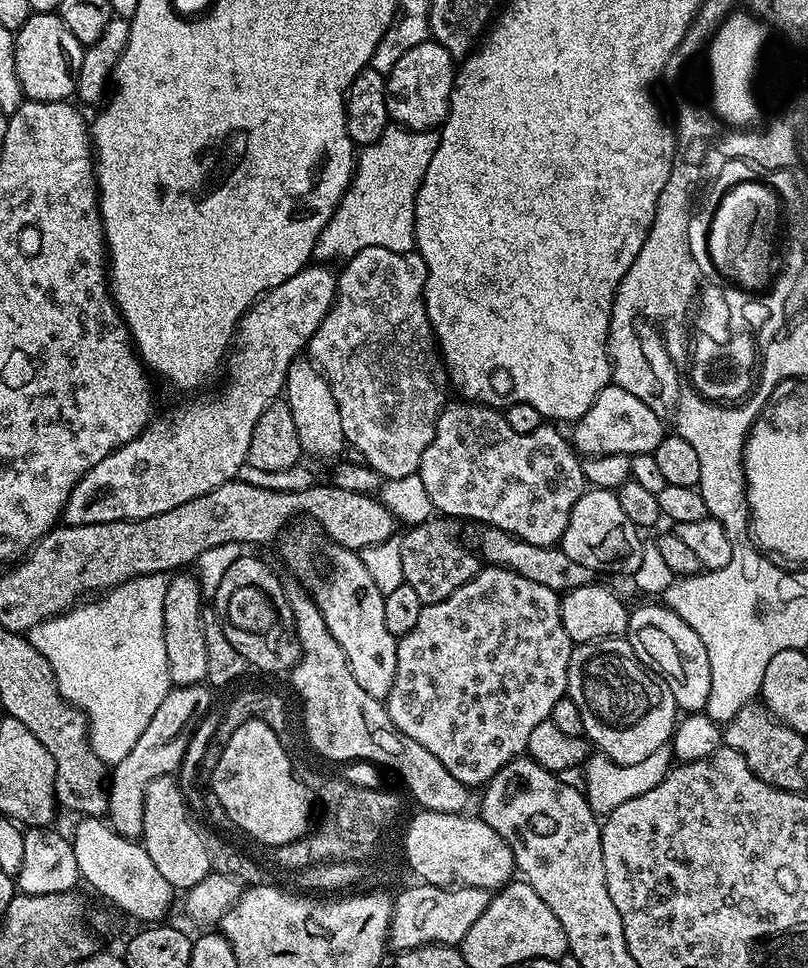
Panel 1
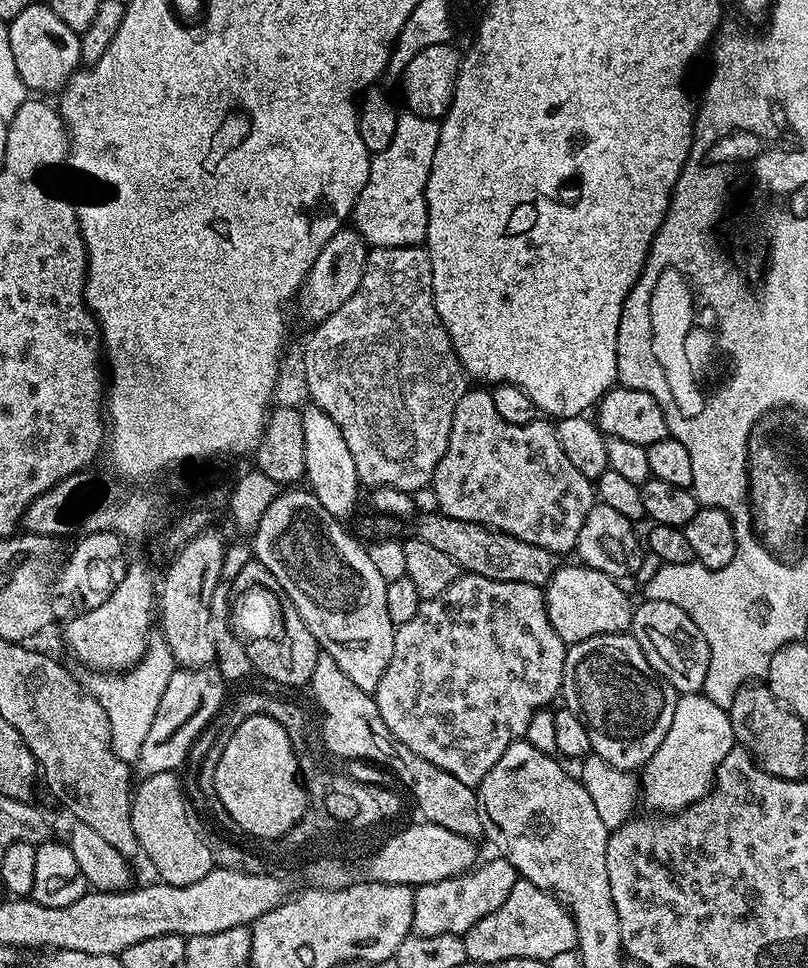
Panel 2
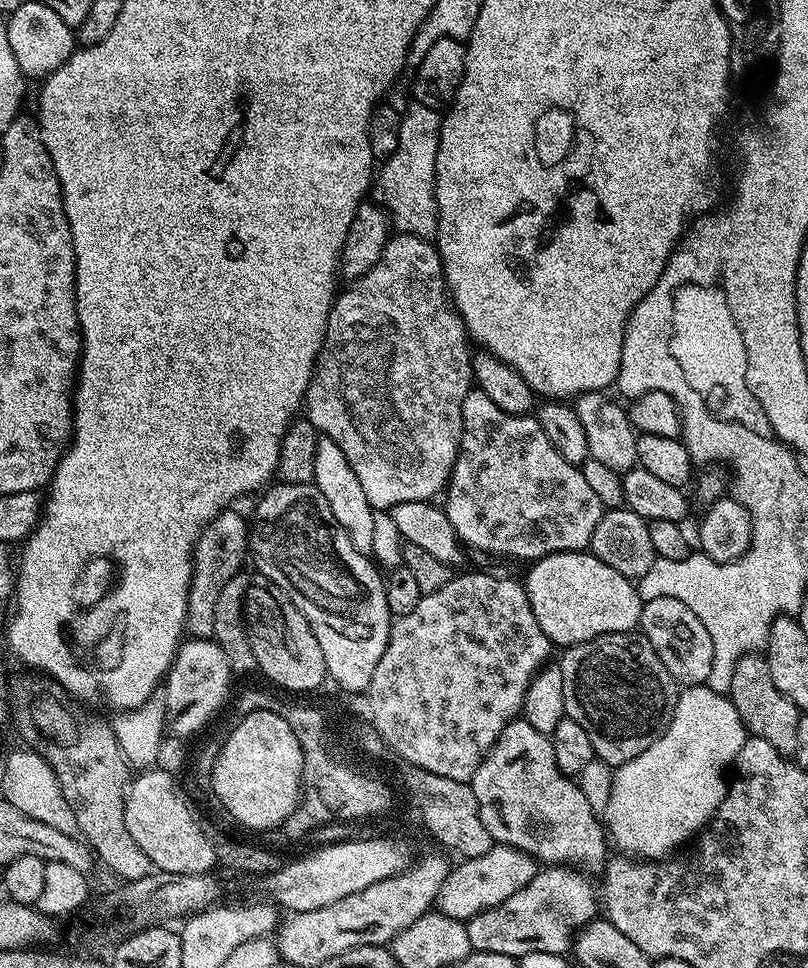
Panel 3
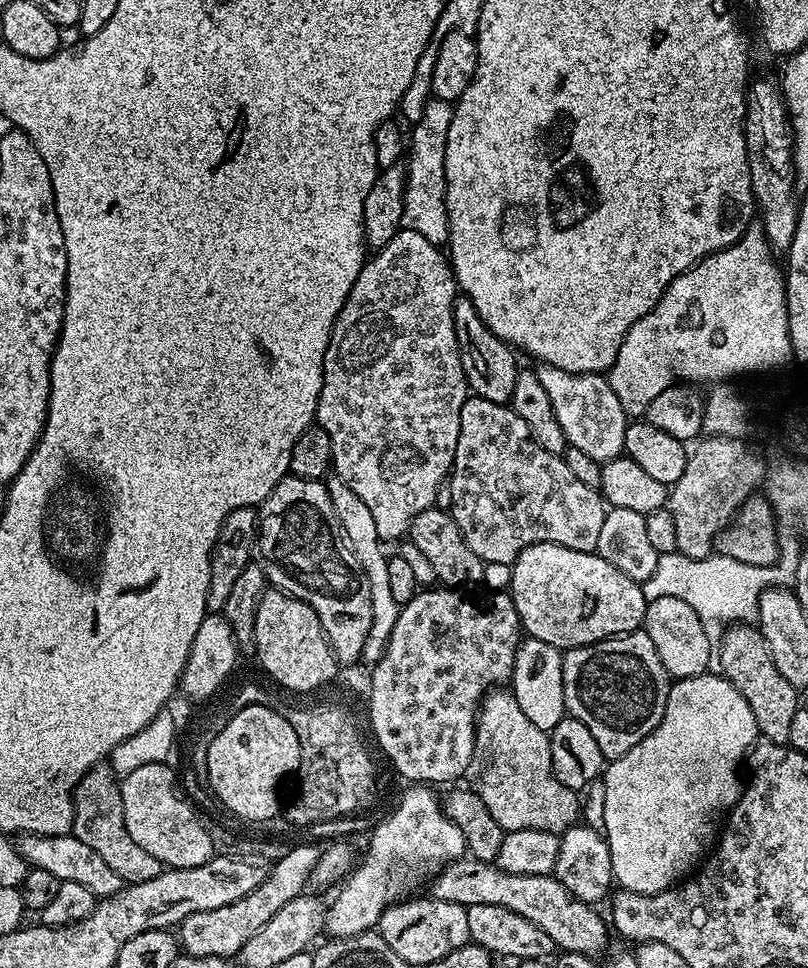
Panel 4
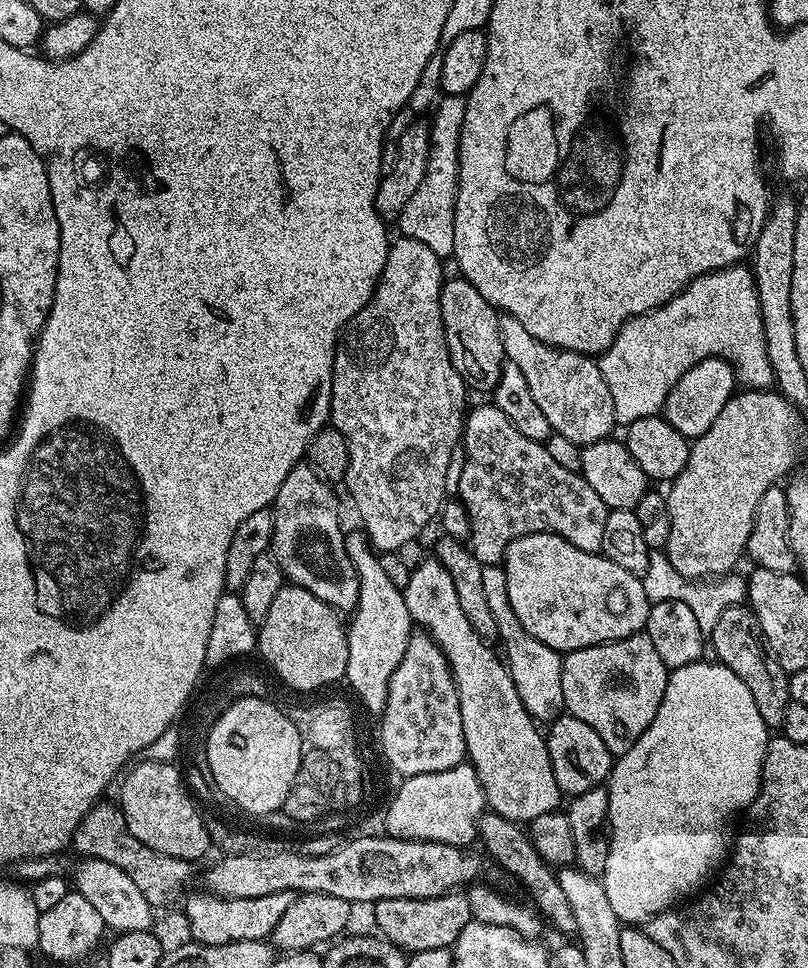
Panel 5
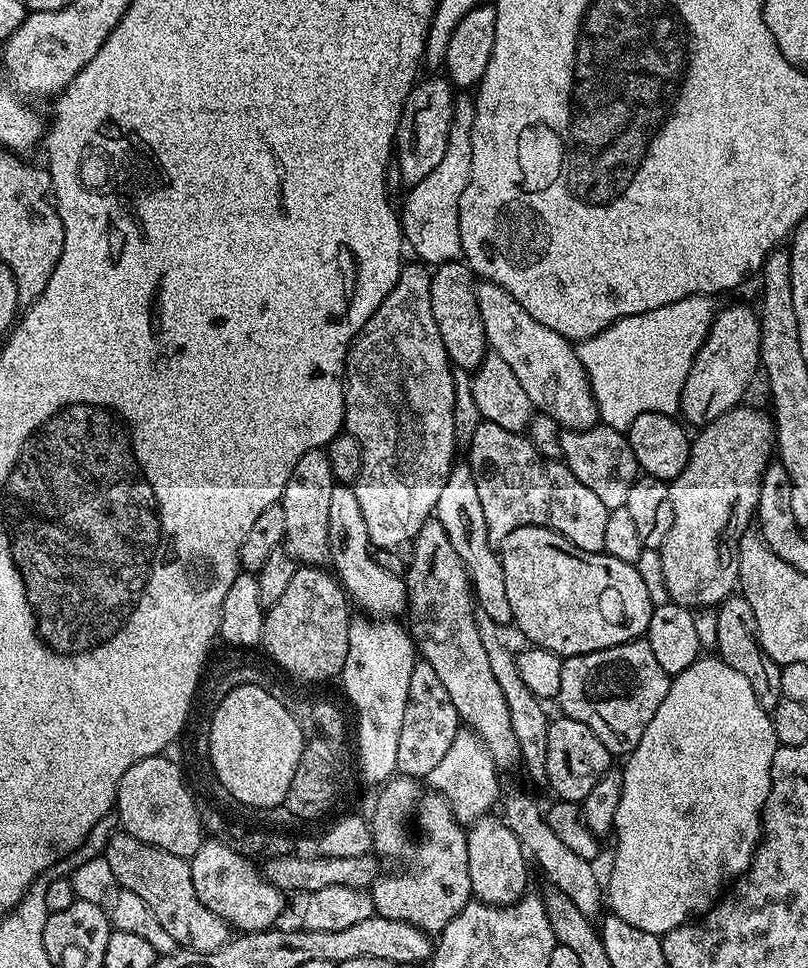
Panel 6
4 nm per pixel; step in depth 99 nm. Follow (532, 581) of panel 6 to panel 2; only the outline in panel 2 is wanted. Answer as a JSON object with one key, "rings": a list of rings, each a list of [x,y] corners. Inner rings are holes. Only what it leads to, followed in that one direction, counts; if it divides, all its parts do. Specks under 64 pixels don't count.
{"rings":[[[571,562],[565,566],[557,567],[556,573],[548,579],[543,589],[546,614],[549,615],[550,625],[557,631],[558,636],[566,645],[577,644],[586,638],[594,638],[602,634],[615,632],[627,633],[632,626],[633,601],[628,601],[628,596],[619,588],[617,581],[611,576],[602,574],[593,568],[585,568],[579,562]]]}

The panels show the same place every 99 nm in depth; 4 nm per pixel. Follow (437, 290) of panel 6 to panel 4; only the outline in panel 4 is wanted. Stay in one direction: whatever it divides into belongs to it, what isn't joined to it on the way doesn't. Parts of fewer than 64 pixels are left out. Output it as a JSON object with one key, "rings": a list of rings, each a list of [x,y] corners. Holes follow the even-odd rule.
{"rings":[[[457,298],[452,309],[458,354],[462,358],[462,370],[469,389],[490,402],[508,404],[514,394],[514,384],[518,382],[518,374],[522,371],[521,365],[516,365],[517,353],[505,340],[498,338],[498,334],[494,334],[494,330],[490,330],[486,322],[482,322],[478,310],[474,310],[474,302]]]}

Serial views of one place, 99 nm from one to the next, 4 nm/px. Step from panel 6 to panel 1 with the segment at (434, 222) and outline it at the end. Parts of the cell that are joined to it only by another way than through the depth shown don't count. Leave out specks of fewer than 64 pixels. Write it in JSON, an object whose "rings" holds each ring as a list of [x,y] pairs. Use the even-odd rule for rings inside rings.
{"rings":[[[389,126],[378,142],[363,145],[359,149],[356,170],[352,174],[352,181],[348,183],[346,194],[338,202],[330,222],[318,238],[315,259],[320,262],[344,262],[370,246],[382,246],[395,252],[413,251],[416,247],[416,195],[422,186],[422,178],[426,178],[430,158],[434,158],[434,150],[438,150],[439,141],[440,133],[436,130],[415,132],[409,128]]]}

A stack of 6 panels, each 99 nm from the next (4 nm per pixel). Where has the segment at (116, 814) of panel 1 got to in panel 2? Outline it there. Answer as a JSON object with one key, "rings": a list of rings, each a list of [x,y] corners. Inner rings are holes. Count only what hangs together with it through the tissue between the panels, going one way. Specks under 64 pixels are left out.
{"rings":[[[214,666],[206,668],[181,668],[166,682],[166,690],[158,704],[157,714],[146,740],[142,745],[141,754],[134,763],[141,777],[176,772],[189,759],[192,747],[201,739],[200,731],[217,719],[217,712],[224,701],[226,681]]]}

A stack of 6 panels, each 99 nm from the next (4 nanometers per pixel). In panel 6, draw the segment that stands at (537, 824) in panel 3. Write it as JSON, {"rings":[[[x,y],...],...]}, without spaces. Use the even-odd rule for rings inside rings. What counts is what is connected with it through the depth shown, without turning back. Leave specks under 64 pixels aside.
{"rings":[[[430,519],[418,530],[416,539],[411,541],[412,560],[406,564],[407,609],[406,627],[415,644],[417,653],[423,663],[434,666],[434,674],[446,686],[446,694],[450,694],[450,702],[454,702],[454,710],[458,710],[461,721],[480,739],[497,769],[504,770],[513,762],[519,761],[520,750],[518,738],[514,738],[514,729],[510,726],[510,710],[506,710],[506,697],[502,695],[502,686],[498,686],[498,678],[490,670],[490,661],[486,659],[486,650],[478,635],[476,610],[472,594],[472,582],[468,579],[466,566],[462,566],[462,558],[454,550],[446,530],[442,530],[442,522]]]}

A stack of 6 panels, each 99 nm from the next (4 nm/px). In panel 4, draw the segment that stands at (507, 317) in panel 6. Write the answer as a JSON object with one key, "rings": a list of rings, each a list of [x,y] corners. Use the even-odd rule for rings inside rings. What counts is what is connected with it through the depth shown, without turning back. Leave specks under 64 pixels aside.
{"rings":[[[540,364],[535,374],[538,382],[542,382],[546,394],[550,394],[554,418],[558,418],[558,426],[562,426],[562,434],[566,434],[571,447],[582,450],[582,454],[594,458],[601,466],[607,460],[624,455],[630,417],[622,410],[618,394],[614,394],[603,375],[595,372],[567,372],[549,364]]]}

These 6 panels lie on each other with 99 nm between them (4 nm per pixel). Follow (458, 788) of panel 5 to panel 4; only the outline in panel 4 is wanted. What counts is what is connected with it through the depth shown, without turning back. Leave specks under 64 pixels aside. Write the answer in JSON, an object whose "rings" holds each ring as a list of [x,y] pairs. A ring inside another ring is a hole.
{"rings":[[[428,786],[409,788],[412,789],[399,797],[389,815],[371,829],[372,845],[368,848],[368,861],[347,877],[348,885],[337,894],[333,904],[327,905],[324,927],[329,937],[357,936],[373,931],[389,905],[407,897],[411,888],[419,886],[423,876],[431,877],[451,860],[465,855],[462,830],[450,822],[438,796],[436,800],[432,793],[435,791]]]}

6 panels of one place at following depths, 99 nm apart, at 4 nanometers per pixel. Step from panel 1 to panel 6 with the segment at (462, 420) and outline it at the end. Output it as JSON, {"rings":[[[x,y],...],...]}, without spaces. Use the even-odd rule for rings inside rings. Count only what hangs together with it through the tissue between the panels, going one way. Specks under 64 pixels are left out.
{"rings":[[[481,419],[480,425],[472,432],[472,441],[468,444],[466,462],[472,471],[474,486],[478,486],[478,498],[482,501],[482,514],[486,518],[486,530],[493,546],[499,546],[514,530],[522,526],[549,528],[562,534],[579,548],[581,552],[604,552],[606,542],[606,518],[610,511],[588,487],[582,486],[574,474],[560,460],[545,460],[536,451],[527,435],[510,430],[502,430],[494,422]]]}

